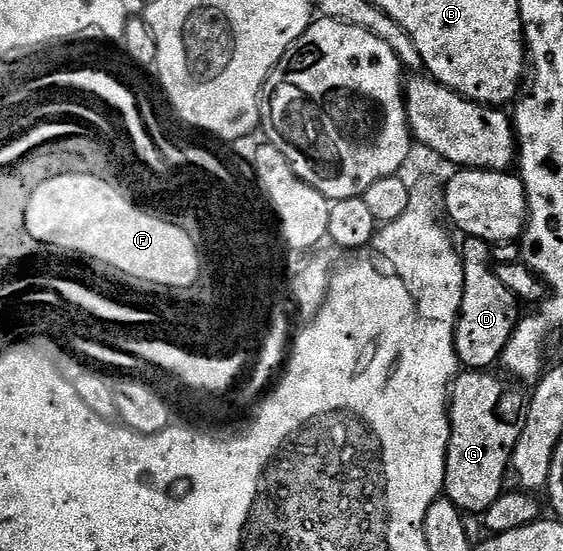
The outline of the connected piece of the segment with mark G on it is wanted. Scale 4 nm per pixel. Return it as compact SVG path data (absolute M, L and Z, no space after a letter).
M466 370L454 377L454 383L450 390L450 399L448 401L448 415L450 418L450 441L448 442L448 450L446 451L446 486L444 489L445 499L451 500L456 507L464 514L471 514L470 512L478 512L484 514L492 506L498 498L504 493L507 487L506 476L508 480L508 473L511 471L510 459L516 450L516 442L520 442L520 434L524 434L524 422L526 415L530 409L531 393L526 392L514 380L505 380L502 376L493 376L495 373L490 370Z

